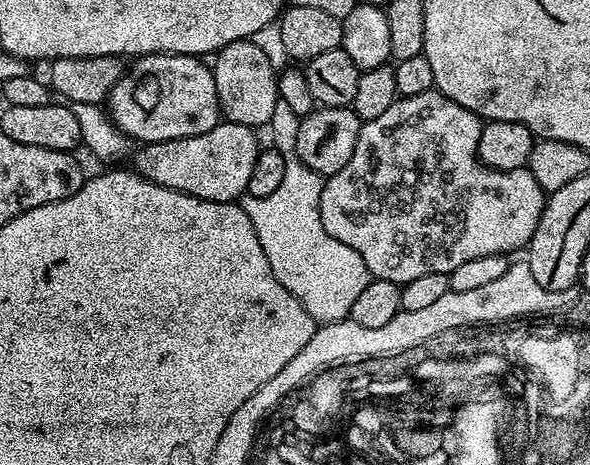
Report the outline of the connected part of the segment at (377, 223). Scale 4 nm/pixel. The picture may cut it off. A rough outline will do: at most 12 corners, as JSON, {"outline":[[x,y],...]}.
{"outline":[[437,89],[362,123],[321,224],[400,284],[530,243],[545,192]]}

